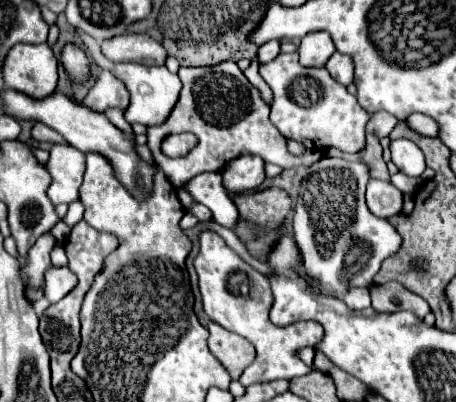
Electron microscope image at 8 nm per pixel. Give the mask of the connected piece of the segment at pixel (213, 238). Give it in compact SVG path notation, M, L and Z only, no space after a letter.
M202 232L198 236L200 252L194 258L194 268L198 274L198 288L202 294L204 312L216 324L226 330L232 330L244 336L254 348L256 358L240 376L242 386L252 386L258 382L272 382L272 380L290 380L296 376L304 376L312 372L300 358L296 358L298 348L314 346L322 338L322 328L316 322L296 322L290 326L274 326L268 318L272 306L272 290L270 280L262 272L254 270L250 264L232 252L226 242L214 232Z

